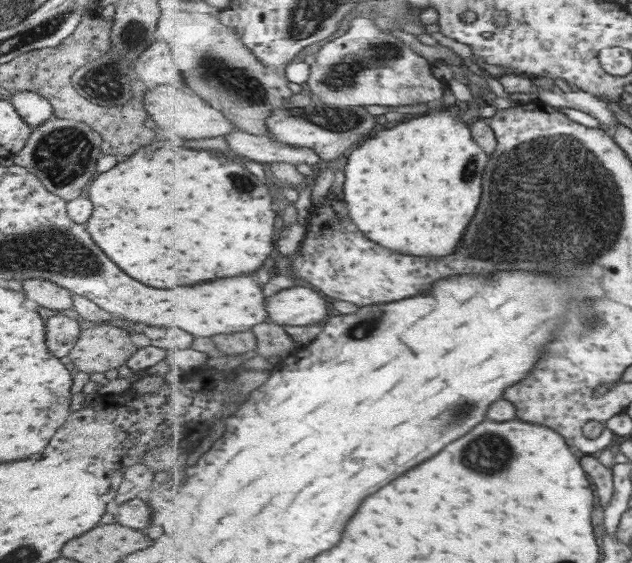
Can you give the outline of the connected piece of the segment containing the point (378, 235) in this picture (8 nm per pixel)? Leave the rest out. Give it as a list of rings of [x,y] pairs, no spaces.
[[[456,109],[421,116],[402,122],[392,130],[378,132],[351,152],[343,170],[344,198],[354,222],[370,240],[412,256],[448,256],[458,248],[460,238],[480,206],[484,170],[492,156],[478,144],[471,125],[464,122],[462,113]]]

